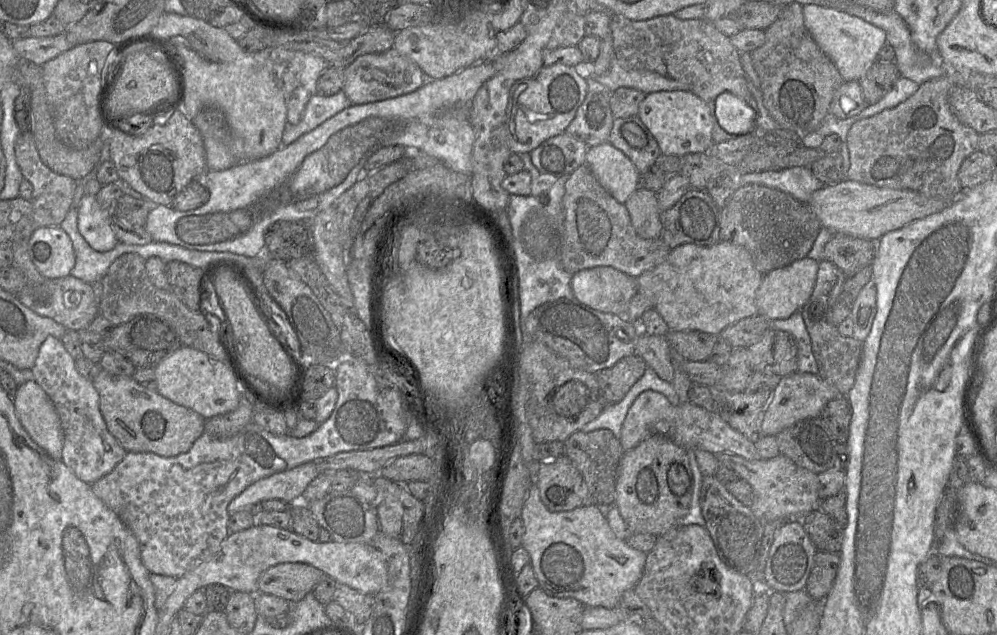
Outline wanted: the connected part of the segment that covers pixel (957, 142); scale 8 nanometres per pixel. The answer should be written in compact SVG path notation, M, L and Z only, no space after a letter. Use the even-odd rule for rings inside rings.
M948 75L919 85L919 89L905 102L867 118L856 121L847 137L850 169L847 178L864 184L897 190L914 190L927 197L953 202L962 193L958 171L962 162L979 150L979 134L962 124L952 113L948 96L956 85Z

